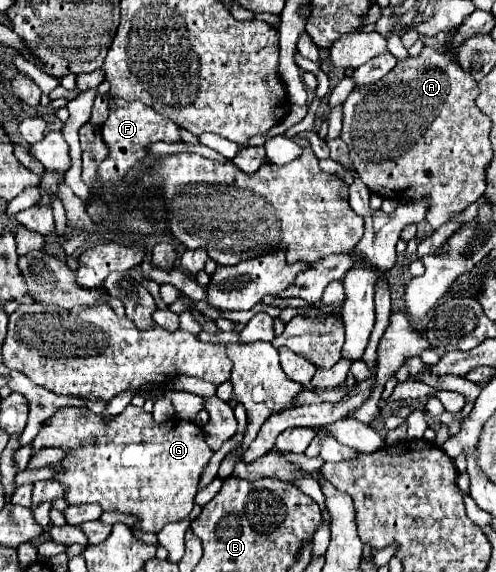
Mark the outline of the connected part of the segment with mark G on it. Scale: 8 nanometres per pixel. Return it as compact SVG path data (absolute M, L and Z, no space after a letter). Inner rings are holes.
M59 407L31 445L33 453L45 447L65 453L53 479L63 485L63 499L69 505L97 503L103 511L133 515L137 523L131 529L145 533L159 533L167 523L189 517L199 491L199 477L213 455L197 423L177 417L155 423L143 407L131 407L131 411L111 419L95 417L83 407Z

